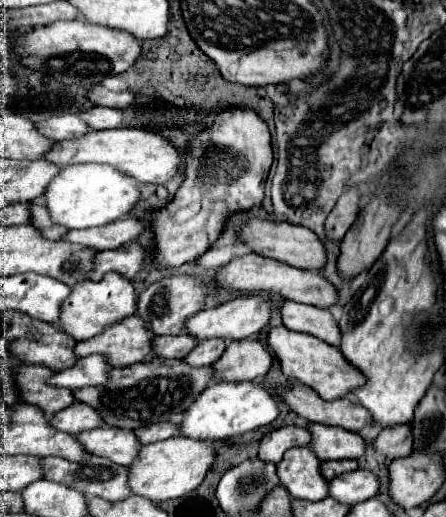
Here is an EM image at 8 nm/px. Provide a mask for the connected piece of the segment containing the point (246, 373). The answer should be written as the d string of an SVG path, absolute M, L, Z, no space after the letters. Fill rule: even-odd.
M232 341L228 343L224 355L216 363L212 363L212 369L216 371L212 379L226 383L254 381L256 377L264 377L270 365L272 355L260 341Z

